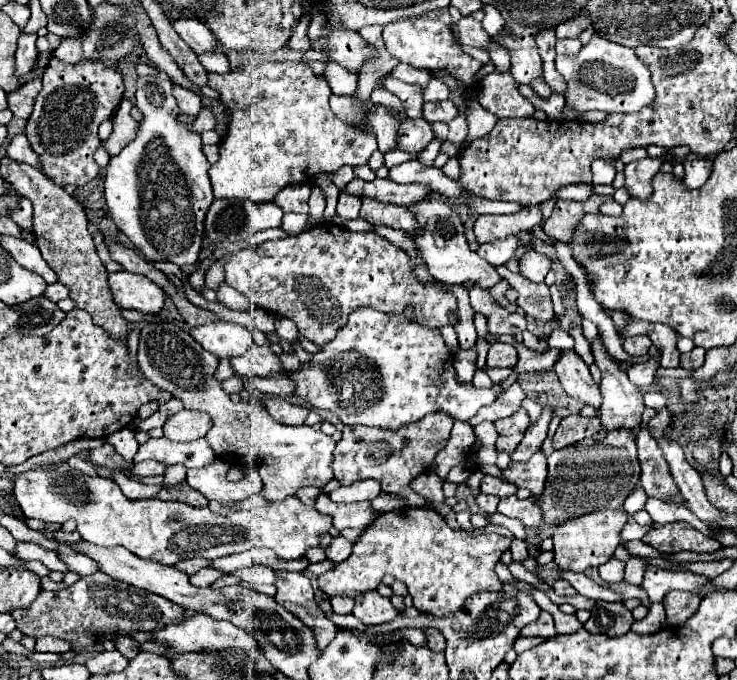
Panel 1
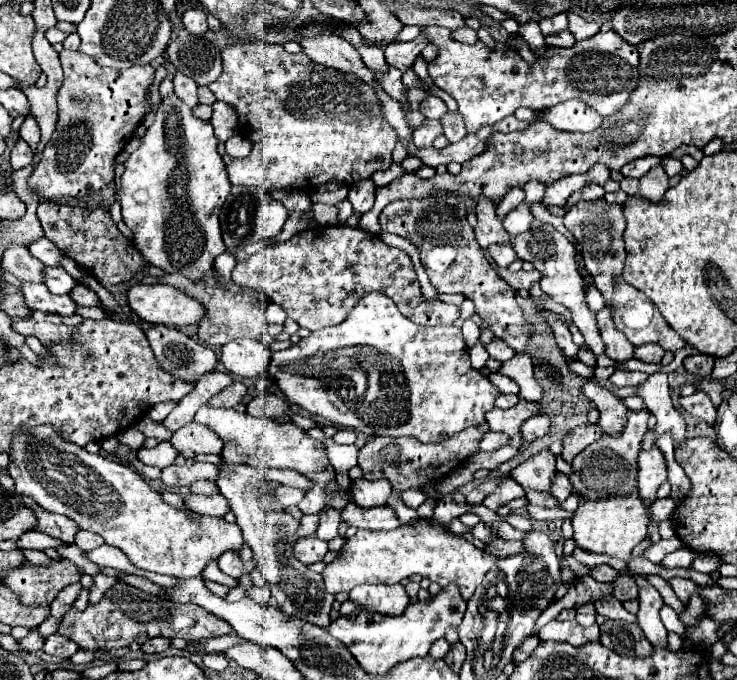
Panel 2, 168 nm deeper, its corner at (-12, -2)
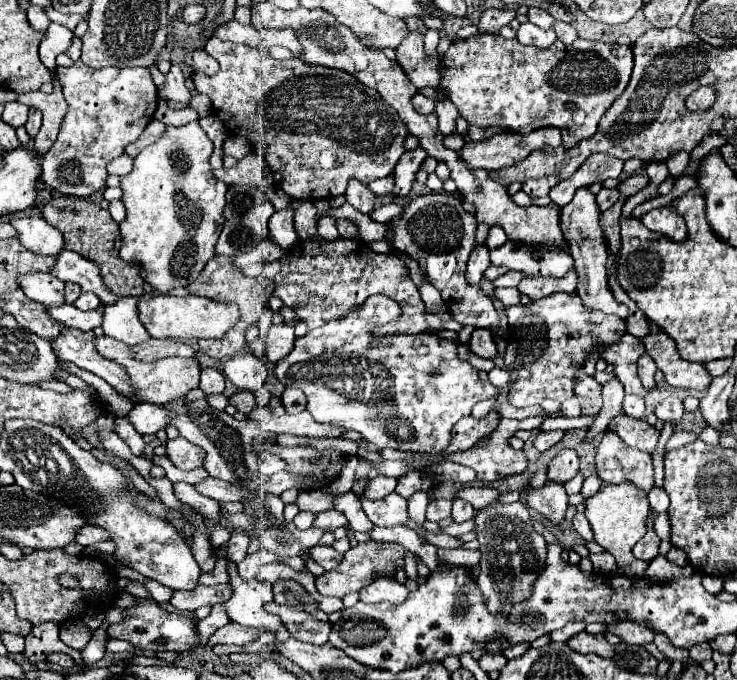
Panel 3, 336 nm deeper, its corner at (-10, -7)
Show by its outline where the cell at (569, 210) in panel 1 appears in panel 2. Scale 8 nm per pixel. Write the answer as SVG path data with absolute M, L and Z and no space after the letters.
M604 198L602 200L590 200L590 202L578 202L566 212L564 224L574 234L574 238L580 242L584 266L592 274L598 290L602 292L604 300L608 304L612 304L616 328L620 332L624 332L626 338L634 346L654 342L654 344L658 344L664 350L670 350L674 354L680 348L684 348L686 342L668 326L664 316L660 316L660 310L654 312L656 306L648 300L648 296L644 296L642 292L638 292L636 288L632 288L630 284L626 284L622 280L622 268L624 268L624 260L626 260L626 250L624 250L624 240L622 240L626 220L622 214L622 206L608 204Z

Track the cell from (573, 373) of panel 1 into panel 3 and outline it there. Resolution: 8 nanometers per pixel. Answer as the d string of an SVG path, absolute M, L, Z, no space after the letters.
M626 415L614 417L606 429L616 433L626 445L646 453L652 453L656 449L656 443L660 437L660 433L656 433L656 429L650 427L646 421L638 421Z

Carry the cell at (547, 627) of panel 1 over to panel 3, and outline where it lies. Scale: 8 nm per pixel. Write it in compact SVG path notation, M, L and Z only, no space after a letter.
M580 631L568 641L568 647L578 653L596 653L602 657L614 657L614 647L604 639L604 635L590 635Z

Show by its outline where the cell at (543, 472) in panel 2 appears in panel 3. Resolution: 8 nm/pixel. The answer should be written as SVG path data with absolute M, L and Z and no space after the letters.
M546 481L540 489L526 489L526 503L552 523L560 523L568 509L568 495L560 483Z

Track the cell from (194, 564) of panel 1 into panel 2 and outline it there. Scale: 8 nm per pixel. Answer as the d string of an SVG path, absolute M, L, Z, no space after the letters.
M224 552L220 558L218 558L218 566L224 574L232 576L232 578L240 578L242 574L248 574L256 568L256 560L250 560L250 562L242 562L240 554L238 552Z

